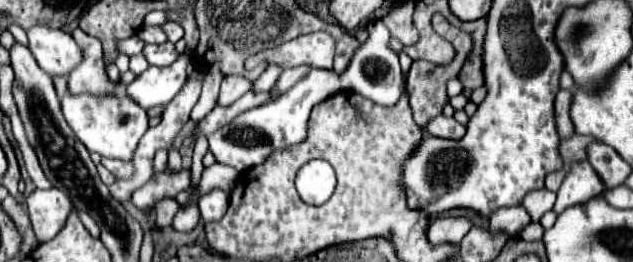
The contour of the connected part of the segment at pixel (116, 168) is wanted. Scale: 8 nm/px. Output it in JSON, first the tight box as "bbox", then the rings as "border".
{"bbox":[101,158,133,178],"border":[[[101,158],[101,164],[111,172],[115,174],[117,178],[131,178],[133,176],[133,164],[129,162],[119,162],[119,160],[113,160],[113,158]]]}

